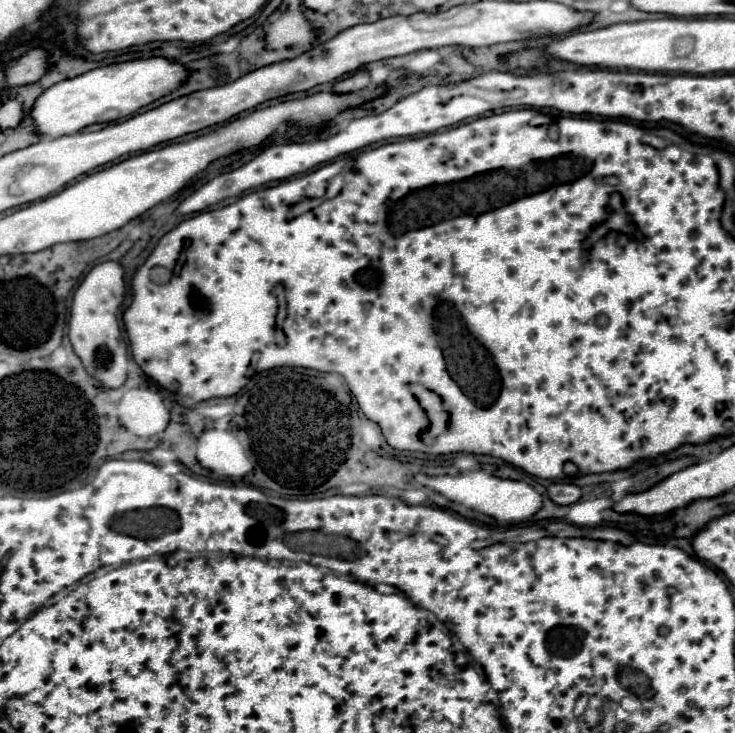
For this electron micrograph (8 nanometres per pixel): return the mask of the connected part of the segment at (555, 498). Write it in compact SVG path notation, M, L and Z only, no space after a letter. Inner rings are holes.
M551 483L547 495L555 505L573 505L581 499L581 489L571 483Z

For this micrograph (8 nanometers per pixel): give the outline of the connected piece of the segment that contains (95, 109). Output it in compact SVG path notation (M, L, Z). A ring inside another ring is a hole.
M163 57L135 59L107 67L97 67L79 77L65 79L45 89L33 103L31 119L35 131L43 137L55 139L63 135L73 135L87 125L111 123L137 113L141 107L175 91L187 79L187 75L189 71L183 65Z

